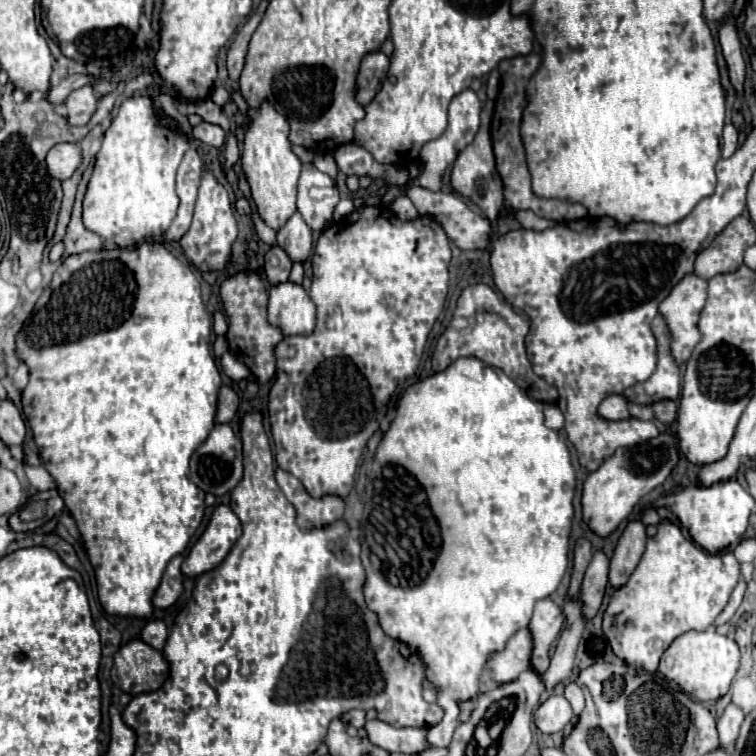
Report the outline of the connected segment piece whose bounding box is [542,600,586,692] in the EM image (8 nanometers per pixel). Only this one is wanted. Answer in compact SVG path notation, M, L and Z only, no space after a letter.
M570 600L564 604L564 614L566 614L566 626L558 638L554 656L550 658L550 666L548 670L542 674L542 682L546 686L546 690L554 690L556 684L564 682L570 678L572 674L572 666L574 666L574 654L578 648L578 642L582 638L584 632L584 618L582 618L582 604L578 600Z

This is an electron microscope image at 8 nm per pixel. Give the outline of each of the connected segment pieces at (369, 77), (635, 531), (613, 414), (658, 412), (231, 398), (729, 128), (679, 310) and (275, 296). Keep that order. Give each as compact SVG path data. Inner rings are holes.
M380 50L376 52L368 52L358 68L358 76L356 76L356 102L366 106L376 92L380 90L382 80L386 78L388 72L388 56Z
M638 520L628 522L626 530L622 532L622 536L614 548L614 556L610 560L612 588L626 584L626 578L638 566L638 560L644 554L644 548L646 548L646 524L642 524Z
M606 396L598 406L598 416L604 420L624 420L628 418L624 396Z
M662 400L654 404L654 416L662 424L672 424L676 420L676 412L678 412L678 404L674 400Z
M222 386L218 394L218 412L216 412L216 422L230 422L236 414L238 408L238 396L232 388Z
M732 124L724 126L724 144L722 144L722 158L730 158L738 148L738 132Z
M686 274L686 278L682 278L674 290L668 294L666 300L660 302L658 306L658 314L664 318L666 326L668 326L668 332L670 332L670 354L672 358L676 360L676 364L682 364L690 358L694 346L700 342L700 332L698 332L698 318L700 318L700 312L706 304L706 286L708 282L694 276L694 274Z
M284 282L282 286L272 286L270 300L268 300L268 322L272 326L280 328L284 336L310 334L314 330L314 324L316 324L316 306L300 284Z

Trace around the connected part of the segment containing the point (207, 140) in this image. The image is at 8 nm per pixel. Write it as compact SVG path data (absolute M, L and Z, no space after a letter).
M202 122L200 126L194 128L194 138L202 140L204 144L210 144L214 148L222 148L224 146L224 130L216 124L208 124Z

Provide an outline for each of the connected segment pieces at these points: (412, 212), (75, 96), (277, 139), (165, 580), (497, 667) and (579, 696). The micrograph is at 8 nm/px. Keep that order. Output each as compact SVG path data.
M400 196L394 200L392 204L392 212L400 218L400 220L414 220L418 218L418 210L416 206L412 204L412 200L408 196Z
M82 86L78 90L72 90L66 98L66 108L68 108L68 124L70 126L84 126L88 124L90 116L96 110L100 96L92 90L92 86Z
M264 102L258 110L258 116L254 116L246 138L244 138L244 150L242 150L242 170L250 184L252 202L258 208L260 218L270 226L274 232L278 232L286 220L296 212L296 184L300 176L300 160L292 152L288 140L288 122L284 116L280 116L268 102Z
M174 556L170 562L168 562L168 568L162 576L162 582L154 594L154 606L156 608L168 608L172 606L178 596L182 594L184 590L184 576L182 576L182 570L180 570L180 564L182 564L182 556Z
M528 628L518 630L500 652L492 652L486 660L486 672L494 682L512 682L530 666L532 636Z
M576 682L566 684L566 688L564 688L564 698L572 704L572 710L574 710L576 716L584 710L584 692L582 692L582 688L580 688Z

